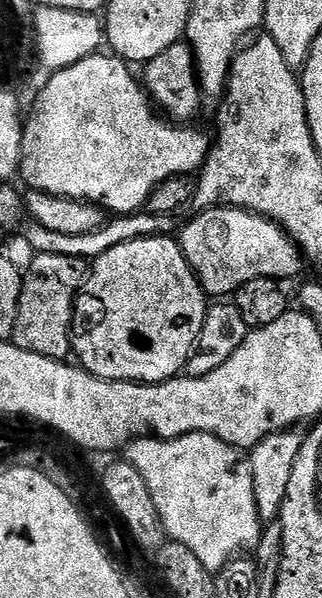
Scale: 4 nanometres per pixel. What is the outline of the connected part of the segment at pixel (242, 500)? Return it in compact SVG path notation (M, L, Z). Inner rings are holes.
M190 432L188 436L178 436L176 440L140 438L130 445L129 462L141 470L141 478L153 494L153 502L163 519L166 535L174 543L189 546L197 558L212 574L218 573L246 548L254 549L259 542L261 521L255 495L253 494L253 474L250 463L241 457L240 449L218 440L204 432Z

